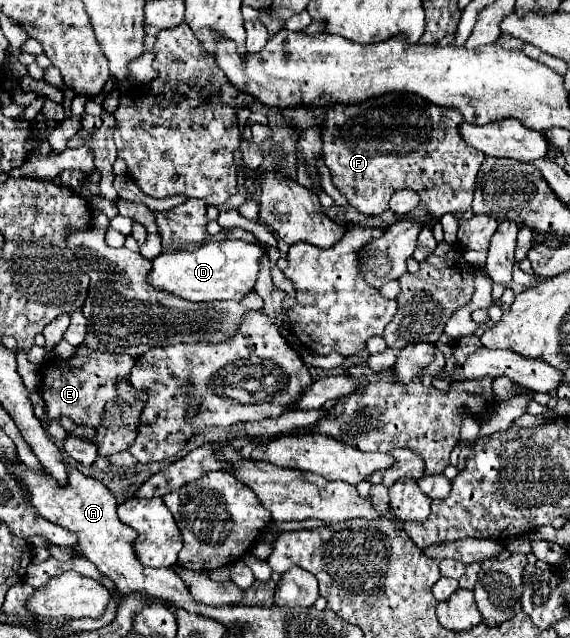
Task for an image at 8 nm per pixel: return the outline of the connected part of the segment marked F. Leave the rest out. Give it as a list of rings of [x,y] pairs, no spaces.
[[[387,93],[385,97],[373,97],[361,105],[337,105],[337,109],[329,109],[325,117],[323,161],[333,175],[335,187],[359,213],[381,215],[389,209],[387,205],[393,191],[407,187],[419,193],[421,203],[437,219],[445,213],[465,213],[471,207],[475,177],[485,155],[461,141],[457,125],[459,119],[451,121],[449,109],[437,109],[437,105],[429,105],[429,101],[423,97],[413,97],[413,93]]]

